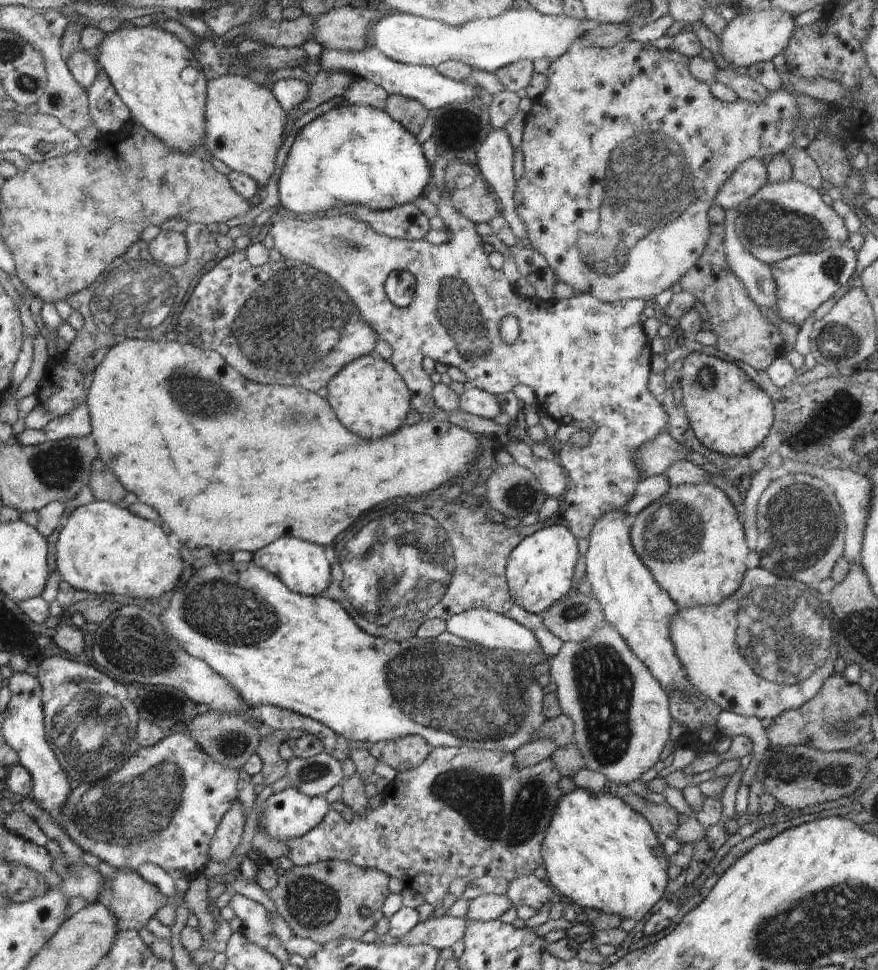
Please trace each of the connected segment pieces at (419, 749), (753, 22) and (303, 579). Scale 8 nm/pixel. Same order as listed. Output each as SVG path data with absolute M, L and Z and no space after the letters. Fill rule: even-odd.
M412 735L381 744L380 749L380 761L401 773L420 766L433 748L424 737Z
M764 9L761 11L738 11L737 16L724 28L724 32L717 37L719 42L719 48L715 53L716 59L718 55L722 55L725 59L729 60L729 63L733 65L738 65L741 67L749 67L753 64L772 61L774 56L783 52L788 44L788 41L791 39L794 28L794 19L788 11L780 9Z
M280 538L270 546L262 548L253 554L251 563L267 570L272 576L279 578L292 592L303 595L321 595L328 588L331 581L331 564L326 559L325 547L310 544L296 538Z

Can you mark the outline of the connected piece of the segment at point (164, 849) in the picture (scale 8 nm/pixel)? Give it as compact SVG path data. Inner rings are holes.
M188 732L173 733L153 747L140 747L134 758L128 759L119 771L108 778L71 790L68 800L55 818L80 848L114 868L136 871L141 864L152 862L168 872L174 880L194 880L210 859L213 836L220 821L238 797L236 784L240 773L241 770L220 766L192 740Z

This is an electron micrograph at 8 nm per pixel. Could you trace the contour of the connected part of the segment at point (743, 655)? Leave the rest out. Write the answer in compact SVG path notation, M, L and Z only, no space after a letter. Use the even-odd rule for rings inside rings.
M756 567L747 570L740 588L720 606L679 608L670 625L671 641L675 646L676 656L683 666L687 680L696 687L702 697L717 704L722 711L745 717L756 717L760 720L764 720L764 718L772 720L778 718L782 713L804 706L820 692L824 683L834 674L834 662L839 657L837 630L834 628L835 618L836 614L833 613L829 602L815 587L794 579L780 578L769 570Z

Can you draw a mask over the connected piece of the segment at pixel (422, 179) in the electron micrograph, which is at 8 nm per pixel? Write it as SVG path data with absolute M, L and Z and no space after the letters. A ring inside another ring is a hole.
M366 105L334 107L309 122L297 134L279 177L279 200L285 210L296 214L320 212L343 205L364 205L373 211L385 211L414 204L433 183L431 167L420 146L416 136L385 110Z

